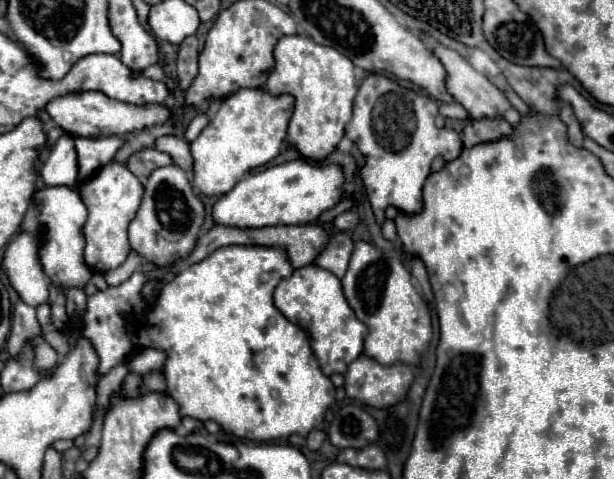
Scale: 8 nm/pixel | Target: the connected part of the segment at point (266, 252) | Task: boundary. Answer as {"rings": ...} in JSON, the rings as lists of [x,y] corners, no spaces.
{"rings":[[[230,245],[230,247],[220,247],[216,249],[210,257],[206,257],[204,261],[196,263],[196,265],[190,265],[188,269],[182,269],[176,273],[176,277],[172,281],[166,281],[154,301],[154,305],[150,309],[146,309],[146,301],[144,301],[144,295],[142,295],[142,287],[150,281],[148,275],[136,271],[132,273],[132,277],[128,281],[124,281],[122,285],[116,285],[116,287],[108,287],[106,291],[98,291],[94,293],[92,297],[88,297],[88,307],[86,307],[86,313],[82,315],[82,329],[80,331],[68,331],[68,345],[74,347],[78,337],[86,337],[92,347],[96,349],[98,353],[98,359],[100,359],[100,365],[98,365],[98,373],[104,375],[108,373],[112,367],[120,365],[120,363],[126,363],[136,351],[140,349],[146,349],[146,347],[154,347],[154,349],[160,349],[166,353],[166,361],[164,361],[164,377],[166,377],[166,385],[168,385],[168,395],[178,403],[180,407],[180,415],[182,417],[192,417],[192,419],[198,419],[198,421],[216,421],[226,433],[234,433],[236,437],[244,437],[244,439],[250,439],[250,441],[286,441],[290,435],[302,435],[306,437],[312,429],[324,429],[324,413],[326,409],[334,403],[334,385],[332,381],[322,373],[314,353],[312,353],[312,347],[310,347],[310,341],[306,339],[306,333],[292,325],[272,303],[272,293],[274,293],[274,287],[292,275],[292,265],[288,265],[288,257],[284,257],[284,251],[282,249],[260,249],[260,247],[242,247],[242,245]]]}

